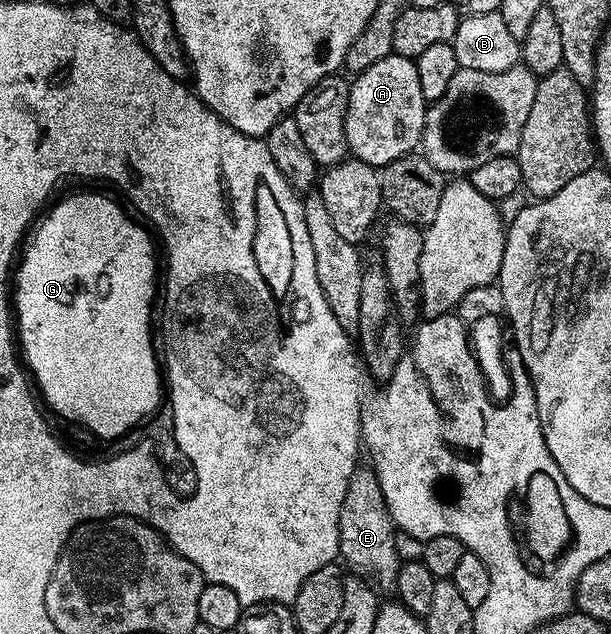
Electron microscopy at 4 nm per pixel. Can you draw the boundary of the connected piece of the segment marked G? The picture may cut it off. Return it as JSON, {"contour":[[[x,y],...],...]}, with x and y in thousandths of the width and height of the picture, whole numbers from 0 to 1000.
{"contour":[[[123,311],[123,317],[110,317],[110,323],[97,323],[97,330],[83,336],[83,349],[70,355],[70,368],[64,368],[64,380],[57,380],[57,393],[44,399],[44,418],[38,418],[38,443],[31,443],[31,494],[38,494],[38,538],[44,538],[44,563],[51,563],[57,588],[64,588],[64,601],[70,601],[77,626],[83,626],[83,639],[90,639],[90,645],[103,645],[110,658],[142,664],[142,670],[149,670],[149,677],[162,677],[162,683],[195,683],[195,677],[208,677],[227,651],[241,651],[241,645],[254,639],[254,595],[264,587],[264,576],[257,568],[255,546],[254,550],[247,546],[247,473],[257,468],[257,457],[247,451],[249,396],[241,374],[234,374],[221,355],[208,355],[208,349],[201,349],[201,336],[195,336],[182,317],[169,317],[169,311]]]}

